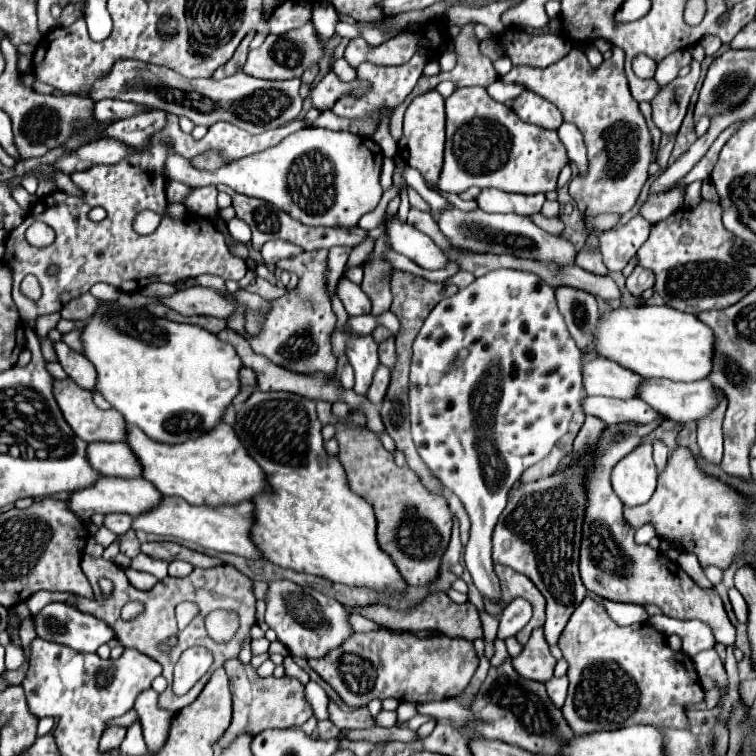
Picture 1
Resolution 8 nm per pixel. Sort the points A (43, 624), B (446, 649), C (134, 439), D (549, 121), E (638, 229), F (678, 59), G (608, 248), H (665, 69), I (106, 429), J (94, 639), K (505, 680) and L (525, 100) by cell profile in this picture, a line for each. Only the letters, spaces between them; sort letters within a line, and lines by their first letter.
A J
B
C
D L
E G
F H
I
K

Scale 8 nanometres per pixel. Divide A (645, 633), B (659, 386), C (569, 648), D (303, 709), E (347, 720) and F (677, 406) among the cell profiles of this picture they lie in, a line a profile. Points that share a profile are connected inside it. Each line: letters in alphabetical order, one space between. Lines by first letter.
A C
B F
D
E

